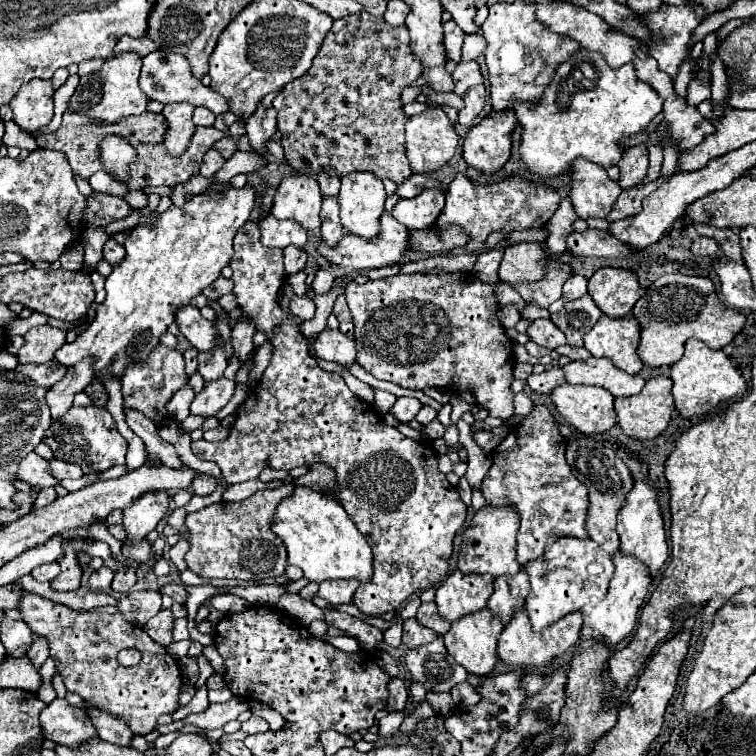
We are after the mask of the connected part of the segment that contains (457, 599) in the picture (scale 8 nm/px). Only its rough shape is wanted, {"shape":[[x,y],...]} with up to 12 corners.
{"shape":[[454,570],[436,590],[440,616],[486,608],[494,590],[490,574]]}

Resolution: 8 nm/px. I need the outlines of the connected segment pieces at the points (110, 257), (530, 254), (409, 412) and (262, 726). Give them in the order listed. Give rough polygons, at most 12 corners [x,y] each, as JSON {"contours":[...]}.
{"contours":[[[114,238],[104,244],[104,260],[114,266],[124,258],[122,248]],[[536,242],[508,246],[498,270],[510,286],[546,276]],[[398,398],[390,410],[410,422],[422,408],[418,398]],[[252,716],[242,722],[242,730],[258,734],[268,730],[268,722]]]}

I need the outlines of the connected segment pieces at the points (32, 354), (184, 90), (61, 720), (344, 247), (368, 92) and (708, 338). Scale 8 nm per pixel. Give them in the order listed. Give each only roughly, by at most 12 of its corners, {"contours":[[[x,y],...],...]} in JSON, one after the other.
{"contours":[[[52,326],[30,328],[18,350],[18,364],[48,362],[66,332]],[[156,50],[140,88],[162,104],[190,102],[214,114],[228,102],[190,74],[186,58]],[[56,698],[42,710],[48,740],[78,748],[96,736],[86,712]],[[382,214],[378,238],[346,234],[338,246],[320,240],[318,254],[346,270],[398,262],[408,230]],[[334,20],[272,102],[298,174],[400,184],[404,26]],[[654,280],[632,308],[638,356],[676,364],[688,338],[720,350],[746,324],[712,280]]]}

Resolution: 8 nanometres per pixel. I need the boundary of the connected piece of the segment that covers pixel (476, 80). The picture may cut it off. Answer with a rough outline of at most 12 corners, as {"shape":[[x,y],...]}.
{"shape":[[460,62],[452,74],[454,94],[482,84],[478,62]]}

